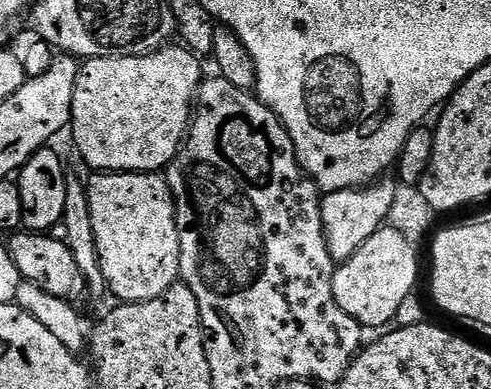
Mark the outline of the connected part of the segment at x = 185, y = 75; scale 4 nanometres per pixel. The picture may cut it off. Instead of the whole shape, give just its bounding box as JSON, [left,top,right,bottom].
[71,43,203,173]

